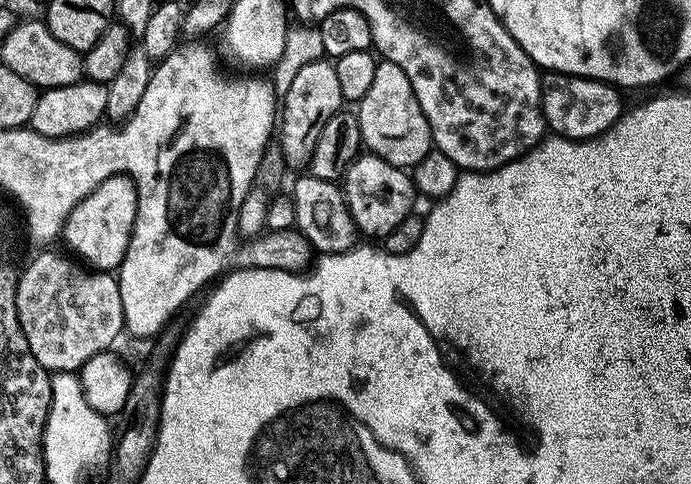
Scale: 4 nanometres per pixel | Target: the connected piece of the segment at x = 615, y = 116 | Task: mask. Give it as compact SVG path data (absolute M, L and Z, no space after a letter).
M556 74L542 88L544 122L557 137L565 140L589 140L613 128L622 115L621 93L613 85L600 80L587 80L584 76Z

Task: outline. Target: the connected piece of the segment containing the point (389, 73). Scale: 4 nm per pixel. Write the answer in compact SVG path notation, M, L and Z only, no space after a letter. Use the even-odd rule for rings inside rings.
M382 60L377 63L370 89L358 102L356 115L363 147L396 168L414 168L432 150L432 132L427 118L413 92L409 78L394 62Z

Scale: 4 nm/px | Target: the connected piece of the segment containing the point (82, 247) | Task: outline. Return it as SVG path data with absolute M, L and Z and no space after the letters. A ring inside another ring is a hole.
M127 174L107 176L69 213L64 222L62 240L64 238L65 242L73 248L71 251L85 265L96 270L116 270L124 261L124 255L128 249L129 232L135 220L136 202L132 177Z

